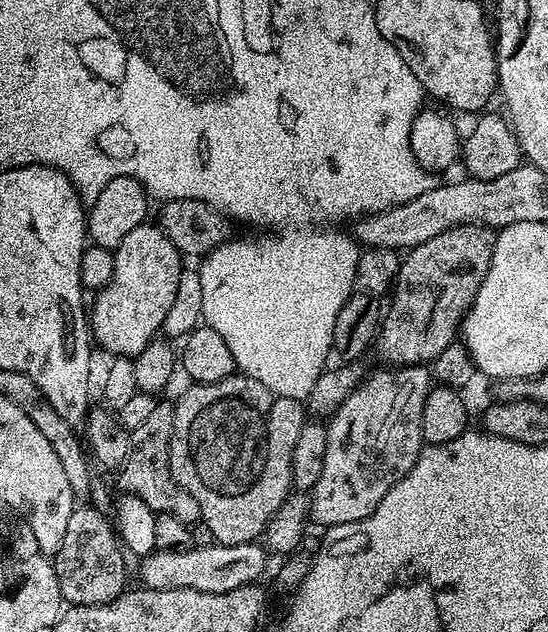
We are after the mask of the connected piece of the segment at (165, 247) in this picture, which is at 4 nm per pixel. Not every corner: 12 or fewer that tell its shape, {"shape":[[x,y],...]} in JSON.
{"shape":[[161,228],[113,249],[88,332],[114,358],[161,333],[184,267]]}

